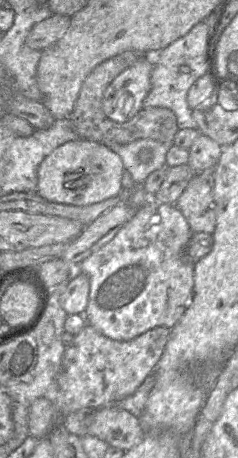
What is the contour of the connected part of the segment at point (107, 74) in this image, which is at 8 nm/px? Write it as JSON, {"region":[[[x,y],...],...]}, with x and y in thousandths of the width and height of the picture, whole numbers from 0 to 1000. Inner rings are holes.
{"region":[[[521,111],[412,140],[357,172],[311,238],[290,251],[328,301],[387,306],[437,317],[521,317],[580,303],[643,303],[727,317],[752,284],[731,245],[693,234],[597,236],[563,255],[521,269],[458,260],[433,240],[433,207],[458,183],[525,151],[584,133],[609,114]]]}

